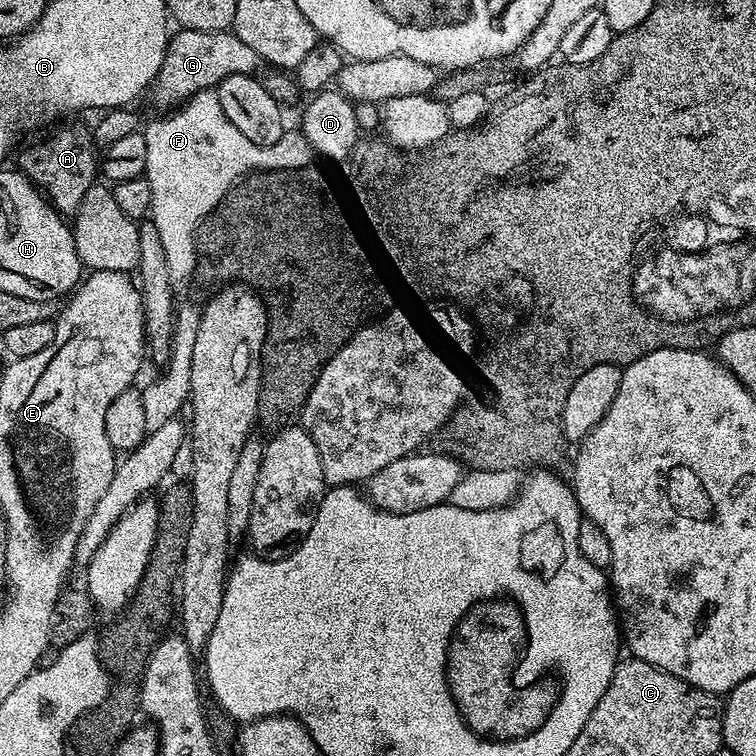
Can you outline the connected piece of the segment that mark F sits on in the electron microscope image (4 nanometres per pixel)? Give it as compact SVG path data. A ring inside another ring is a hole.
M215 90L199 92L184 101L175 110L160 114L157 120L143 125L142 131L146 138L146 170L144 175L150 182L152 195L152 210L150 223L158 230L158 238L162 242L162 251L166 253L166 267L170 270L170 282L174 286L184 284L198 268L198 253L196 250L196 229L208 215L224 200L224 195L231 190L233 184L250 172L257 170L294 170L307 168L316 158L315 150L307 142L303 131L292 128L285 129L282 138L270 146L258 146L241 134L226 118L222 111L222 102L218 102Z

